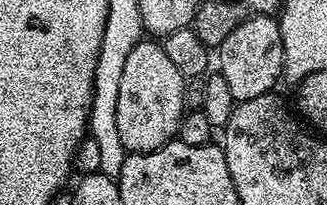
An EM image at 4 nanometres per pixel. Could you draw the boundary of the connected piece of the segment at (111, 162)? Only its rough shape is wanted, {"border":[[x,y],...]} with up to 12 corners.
{"border":[[109,25],[101,37],[89,139],[102,174],[118,177],[121,73],[142,26]]}

